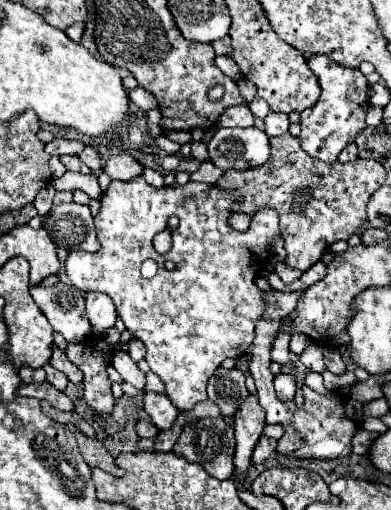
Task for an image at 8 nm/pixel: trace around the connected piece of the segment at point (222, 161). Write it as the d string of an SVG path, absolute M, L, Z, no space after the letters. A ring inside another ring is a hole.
M257 127L217 129L207 149L213 163L223 171L259 167L269 155L269 137Z

